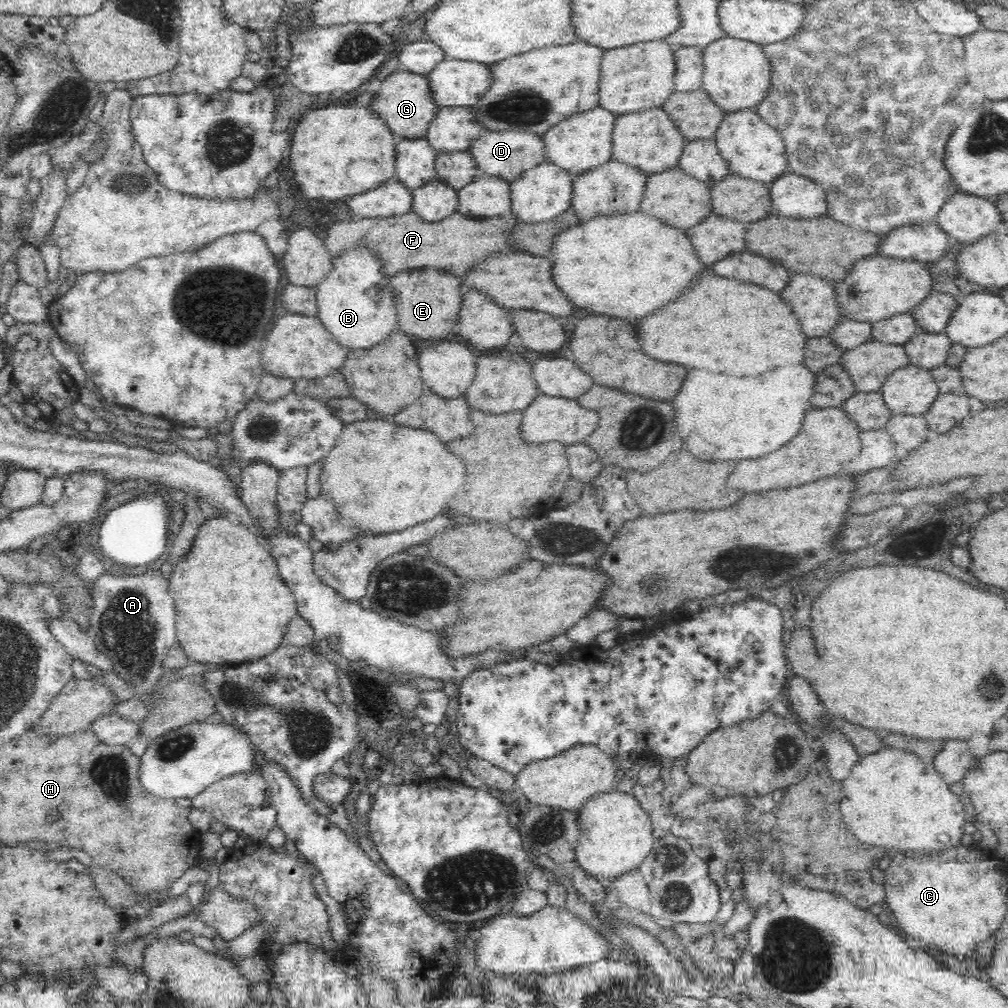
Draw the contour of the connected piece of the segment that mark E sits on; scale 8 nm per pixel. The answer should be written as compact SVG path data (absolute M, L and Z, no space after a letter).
M434 267L407 270L408 272L398 272L390 280L392 294L394 294L394 306L398 310L400 330L418 340L444 338L446 334L452 332L456 318L458 318L458 308L462 302L460 278Z

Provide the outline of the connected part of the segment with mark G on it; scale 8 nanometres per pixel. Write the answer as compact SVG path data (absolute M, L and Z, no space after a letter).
M395 70L382 80L381 88L372 99L370 108L378 114L378 118L386 122L386 126L392 130L397 140L403 140L424 137L439 107L431 98L425 75Z

